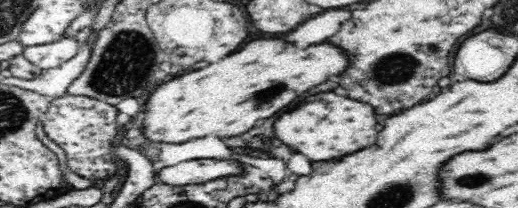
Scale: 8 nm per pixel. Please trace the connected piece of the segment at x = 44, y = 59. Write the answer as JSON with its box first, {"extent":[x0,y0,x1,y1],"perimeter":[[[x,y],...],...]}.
{"extent":[22,36,80,71],"perimeter":[[[65,36],[61,41],[55,41],[55,43],[24,47],[22,54],[27,61],[44,71],[59,67],[62,63],[75,57],[79,47],[80,43],[75,37]]]}

